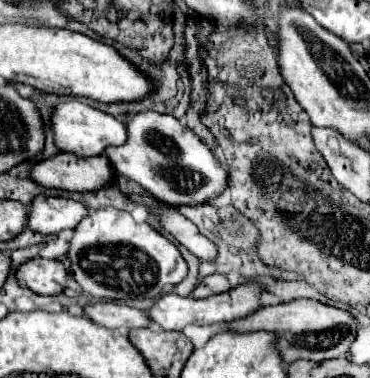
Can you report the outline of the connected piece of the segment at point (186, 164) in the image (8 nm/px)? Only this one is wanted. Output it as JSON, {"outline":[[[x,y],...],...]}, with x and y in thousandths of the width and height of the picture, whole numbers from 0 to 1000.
{"outline":[[[389,291],[335,317],[346,365],[330,386],[292,386],[292,413],[308,455],[384,487],[411,519],[459,545],[519,545],[546,540],[557,524],[605,508],[616,492],[611,455],[557,381],[486,317],[459,302]]]}

